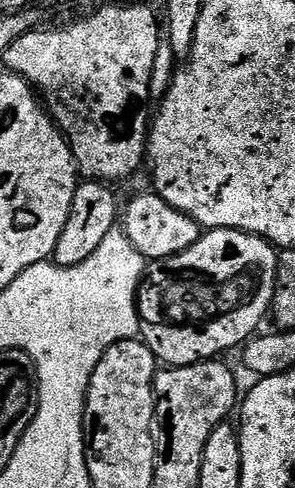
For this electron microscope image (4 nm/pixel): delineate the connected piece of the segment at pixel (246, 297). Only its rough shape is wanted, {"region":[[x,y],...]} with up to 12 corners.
{"region":[[208,229],[147,268],[140,335],[161,364],[261,330],[277,248]]}

